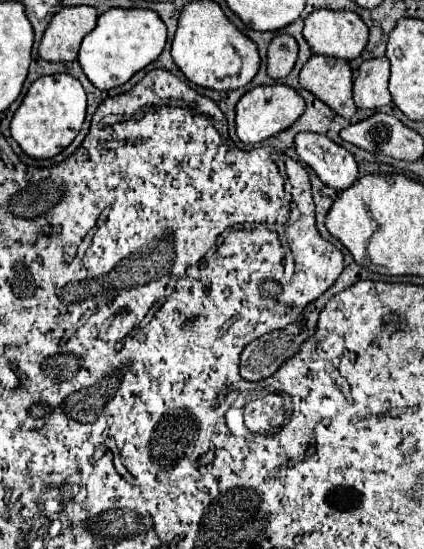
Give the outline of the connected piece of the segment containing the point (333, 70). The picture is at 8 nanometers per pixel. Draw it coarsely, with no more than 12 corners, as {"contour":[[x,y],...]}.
{"contour":[[311,56],[299,84],[343,118],[357,112],[345,60]]}

